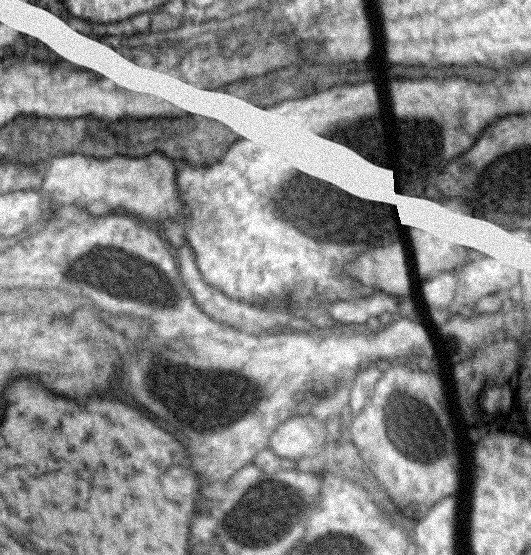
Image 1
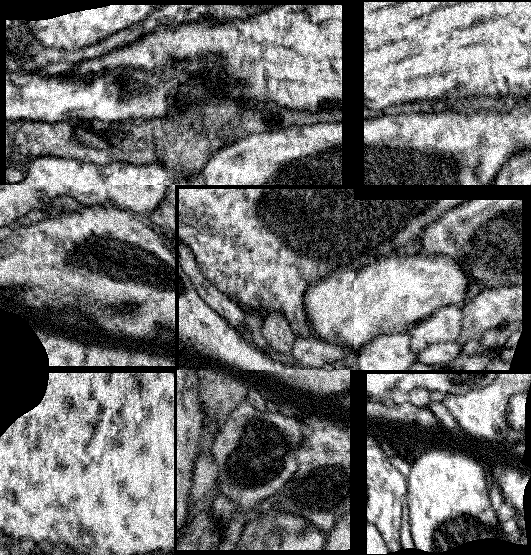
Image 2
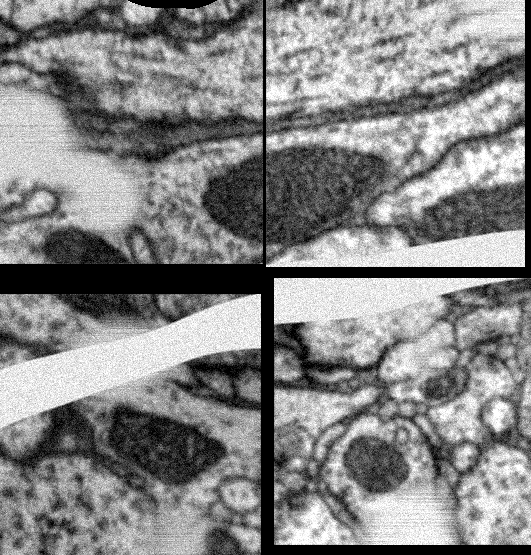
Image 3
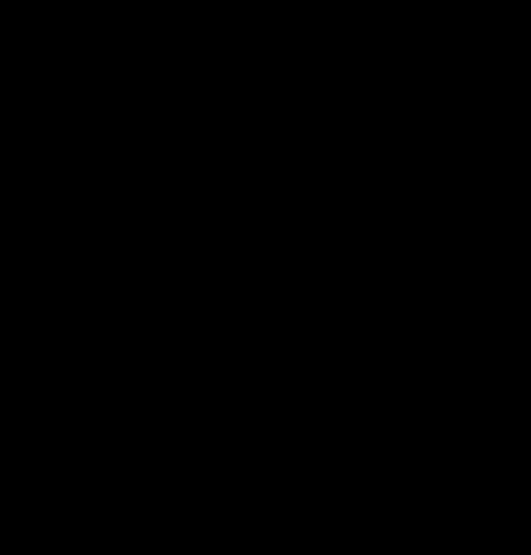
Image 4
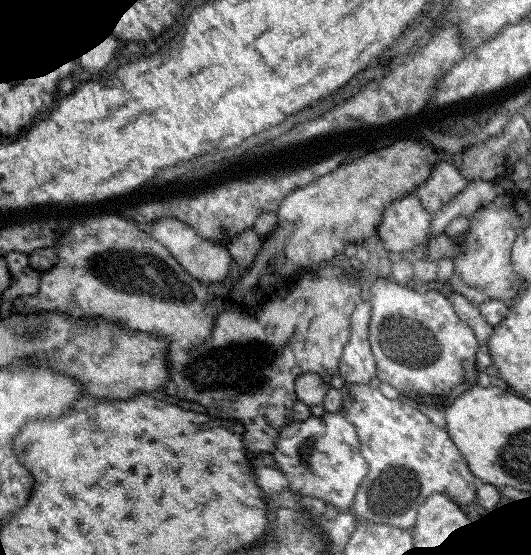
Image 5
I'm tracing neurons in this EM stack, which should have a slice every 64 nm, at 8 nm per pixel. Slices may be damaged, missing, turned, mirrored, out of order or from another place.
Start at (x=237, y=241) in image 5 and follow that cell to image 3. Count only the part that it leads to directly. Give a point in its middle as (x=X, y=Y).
(x=218, y=380)

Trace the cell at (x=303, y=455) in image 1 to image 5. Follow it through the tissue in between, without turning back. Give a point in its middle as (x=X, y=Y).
(x=311, y=388)

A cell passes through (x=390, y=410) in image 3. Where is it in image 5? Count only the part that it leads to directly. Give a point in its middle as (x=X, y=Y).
(x=402, y=272)

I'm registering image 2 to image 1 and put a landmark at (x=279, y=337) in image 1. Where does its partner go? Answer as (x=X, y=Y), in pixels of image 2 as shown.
(x=253, y=354)

